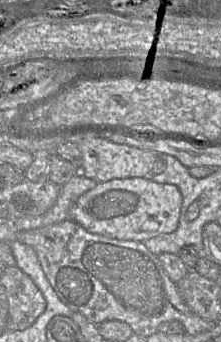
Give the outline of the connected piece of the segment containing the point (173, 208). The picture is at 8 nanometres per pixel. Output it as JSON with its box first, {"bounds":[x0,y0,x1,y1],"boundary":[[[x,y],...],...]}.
{"bounds":[70,177,182,242],"boundary":[[[138,177],[113,179],[98,183],[81,195],[70,210],[70,219],[91,233],[144,242],[177,229],[182,202],[182,194],[175,185]]]}

